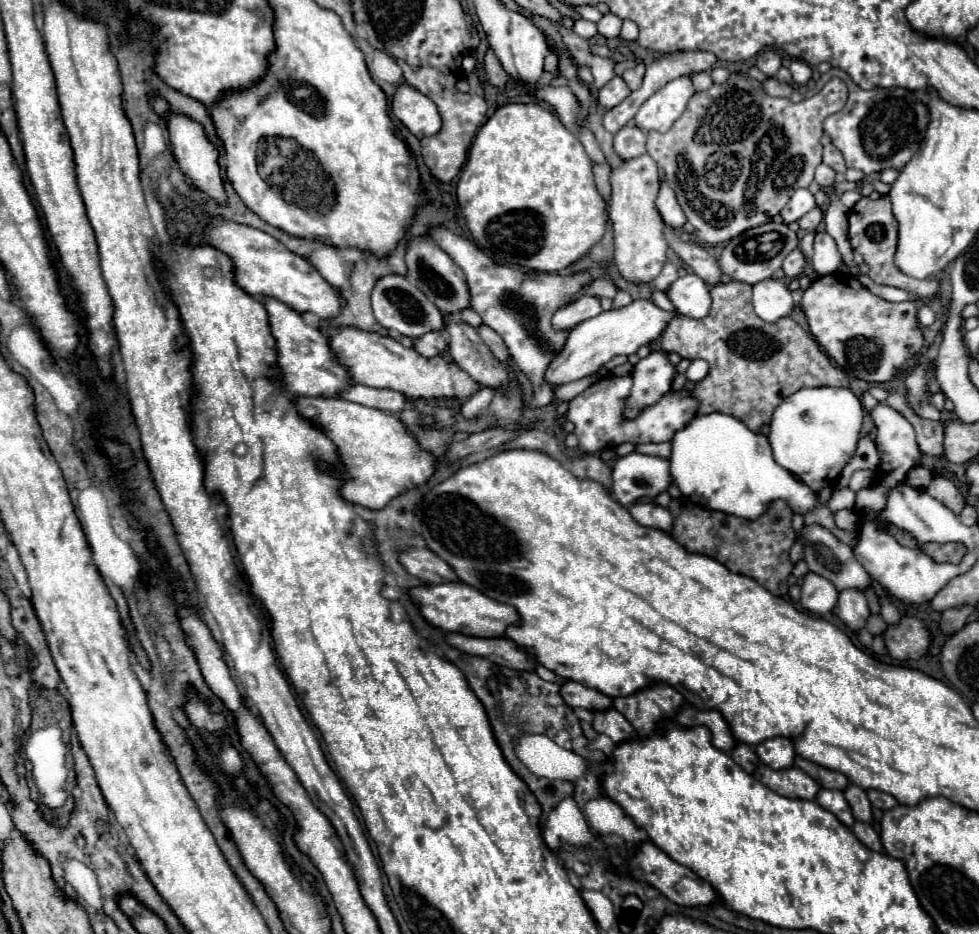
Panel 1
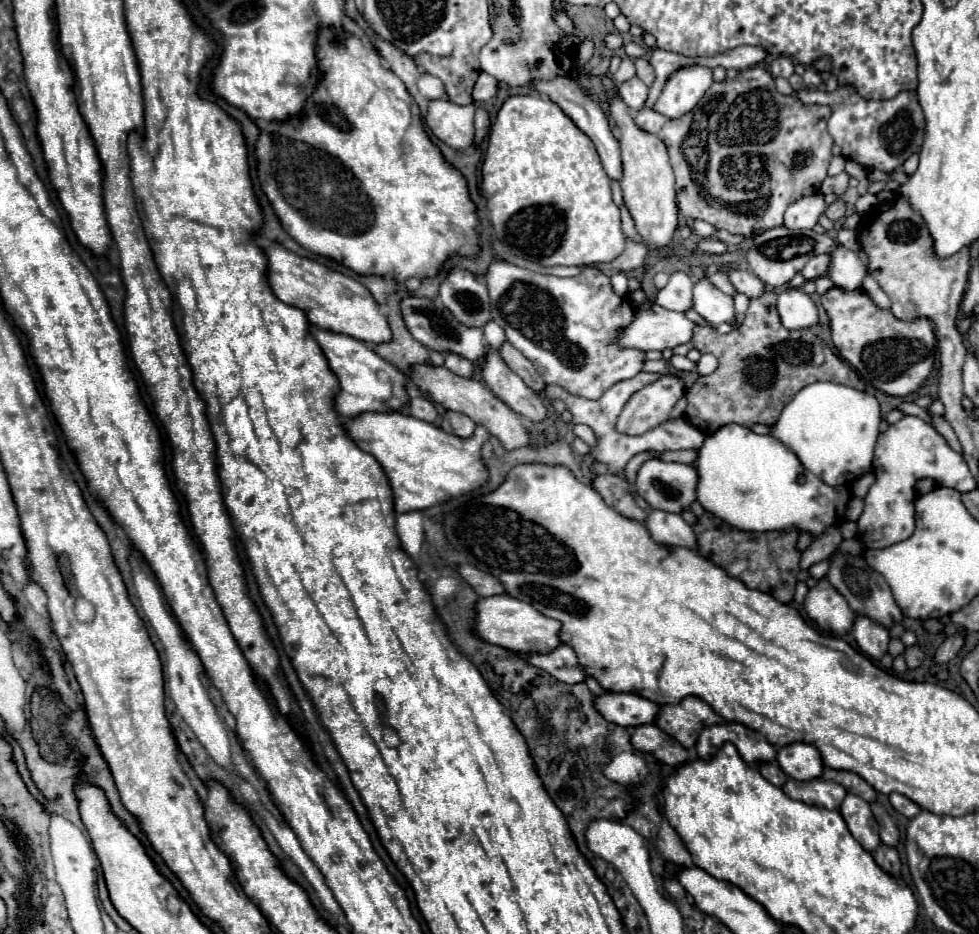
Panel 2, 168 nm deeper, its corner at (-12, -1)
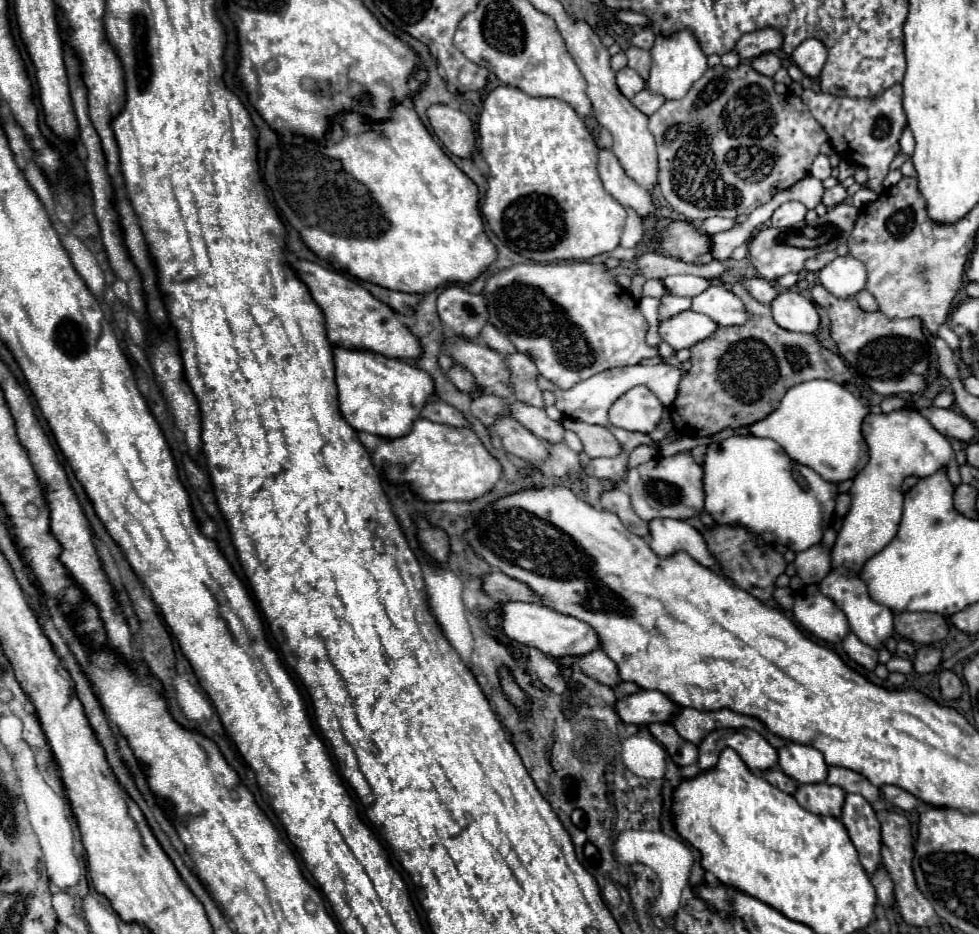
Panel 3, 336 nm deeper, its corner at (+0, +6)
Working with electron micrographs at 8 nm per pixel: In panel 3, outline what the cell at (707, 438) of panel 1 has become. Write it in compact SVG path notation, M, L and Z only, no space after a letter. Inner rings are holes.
M733 434L721 442L709 442L703 462L703 492L705 492L705 510L717 520L717 524L741 524L751 532L765 538L769 544L789 546L793 552L807 550L821 542L823 532L831 526L835 514L835 498L839 494L837 484L829 484L817 472L807 466L791 460L785 450L771 438L757 438L753 434L739 436ZM801 480L807 488L801 486ZM831 488L831 498L829 498Z

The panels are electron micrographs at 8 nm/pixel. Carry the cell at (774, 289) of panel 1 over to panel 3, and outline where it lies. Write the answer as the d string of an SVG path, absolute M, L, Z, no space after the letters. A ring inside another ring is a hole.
M783 290L771 302L775 322L791 332L813 334L819 328L819 314L815 304L797 290Z

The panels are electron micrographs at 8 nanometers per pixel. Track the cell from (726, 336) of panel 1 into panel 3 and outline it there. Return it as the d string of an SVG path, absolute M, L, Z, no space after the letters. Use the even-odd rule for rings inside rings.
M733 284L733 294L739 296L749 310L749 322L743 326L719 326L717 334L713 338L705 338L705 342L697 342L697 346L691 348L691 370L683 374L677 390L677 398L671 404L671 420L675 430L681 436L691 436L691 438L701 438L701 436L713 436L721 432L723 428L739 428L739 426L751 426L759 420L763 420L767 414L777 410L783 394L801 382L815 380L815 378L827 378L833 382L843 384L849 392L859 396L859 390L855 388L853 374L849 372L847 366L843 366L839 360L835 362L835 370L829 366L821 352L821 342L813 334L797 334L789 332L773 322L771 316L771 306L757 302L753 296L745 292L741 284Z

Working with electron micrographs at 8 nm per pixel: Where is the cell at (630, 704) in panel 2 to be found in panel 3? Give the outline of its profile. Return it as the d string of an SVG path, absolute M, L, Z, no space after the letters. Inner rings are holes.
M641 690L619 698L615 702L615 710L623 722L647 726L653 722L667 722L679 710L679 706L661 692Z

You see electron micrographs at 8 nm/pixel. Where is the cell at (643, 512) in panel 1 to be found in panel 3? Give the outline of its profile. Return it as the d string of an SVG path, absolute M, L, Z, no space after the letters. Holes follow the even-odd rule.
M653 518L647 522L647 526L649 526L647 542L657 556L671 556L679 550L685 550L699 564L715 568L715 560L711 558L703 536L685 520Z

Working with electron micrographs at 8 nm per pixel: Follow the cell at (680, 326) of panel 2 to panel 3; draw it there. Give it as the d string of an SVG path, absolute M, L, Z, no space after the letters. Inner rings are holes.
M685 310L681 314L675 314L673 318L667 318L665 322L659 322L657 330L661 340L665 340L673 350L681 350L705 340L715 332L715 328L717 324L705 314Z

